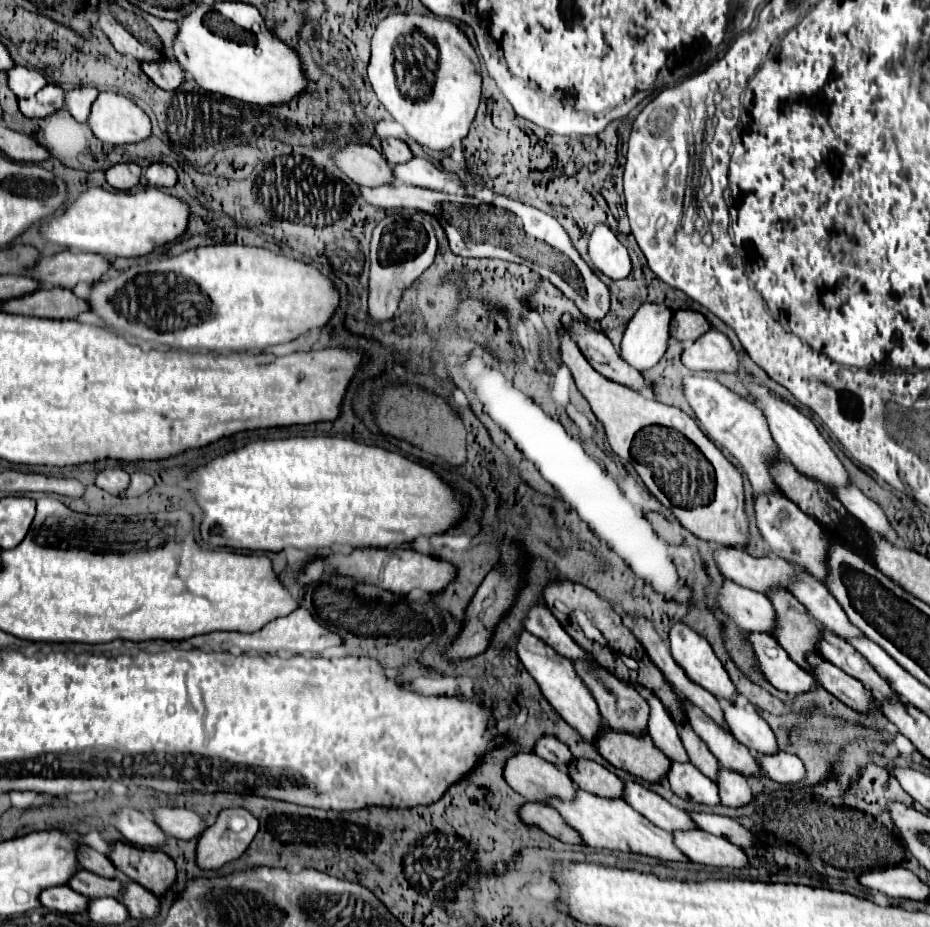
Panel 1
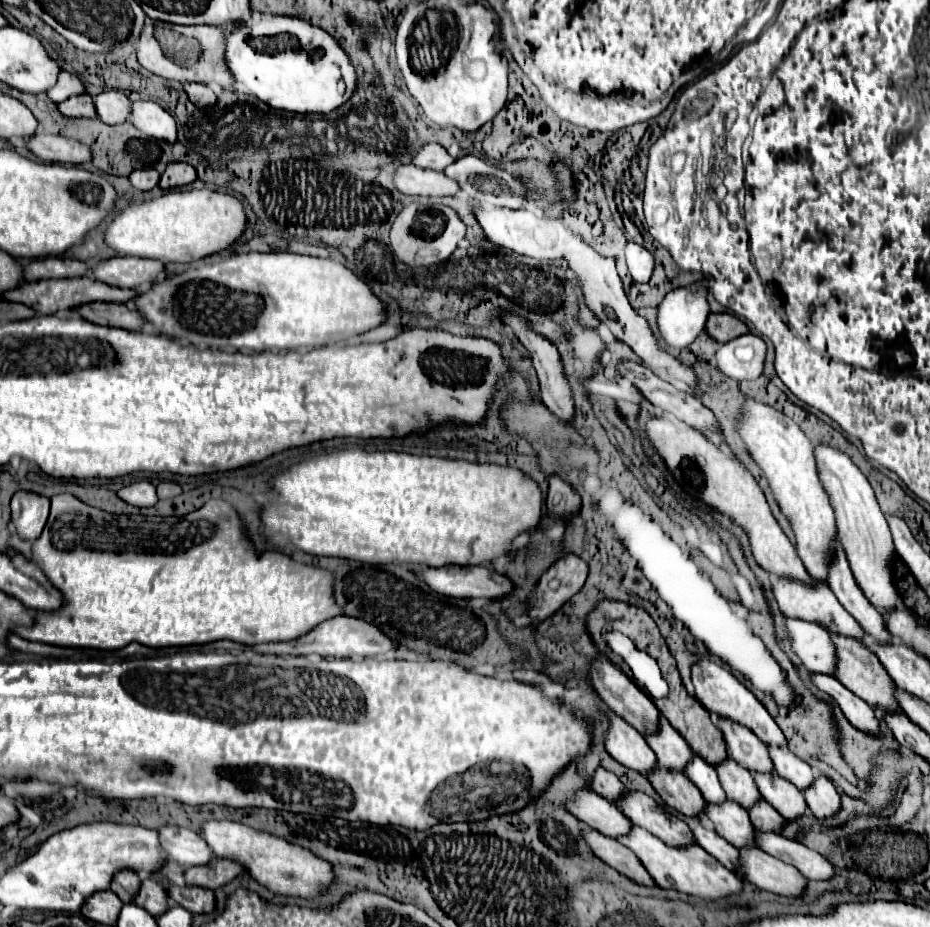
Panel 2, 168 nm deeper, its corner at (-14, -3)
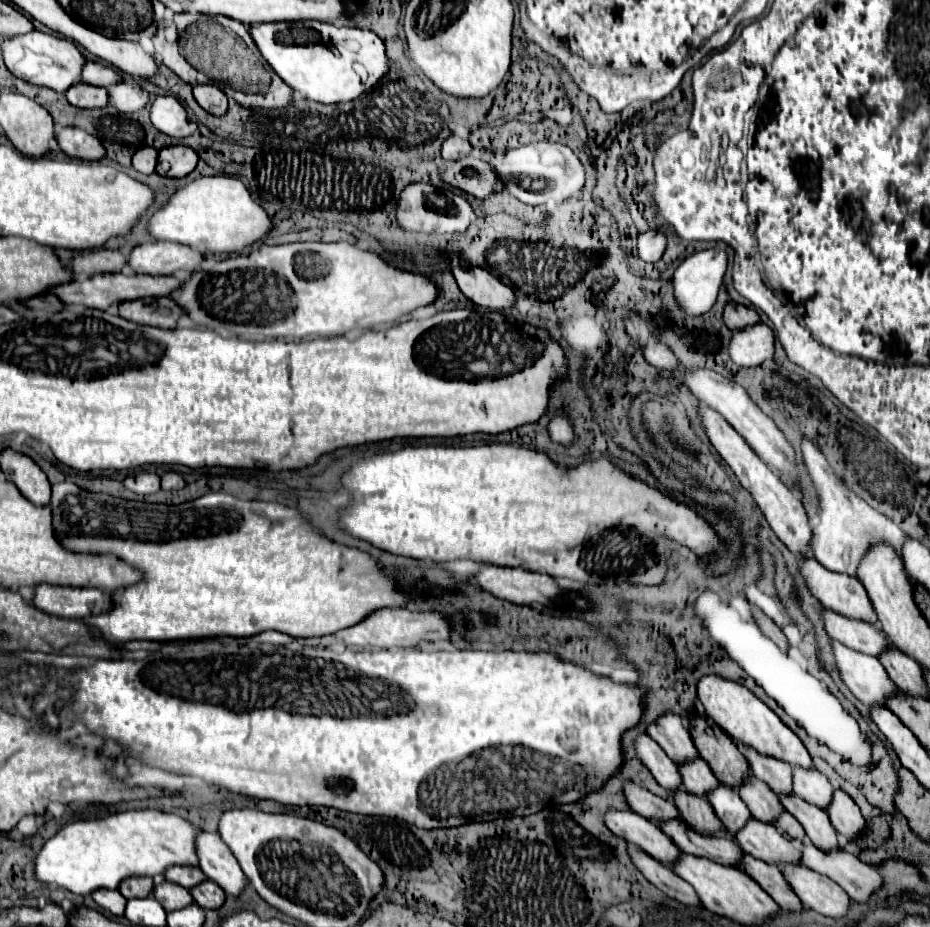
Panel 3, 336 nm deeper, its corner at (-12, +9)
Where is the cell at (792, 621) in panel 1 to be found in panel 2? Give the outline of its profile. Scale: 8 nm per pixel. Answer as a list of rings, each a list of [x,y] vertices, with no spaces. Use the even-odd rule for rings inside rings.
[[[832,634],[832,640],[834,640],[836,652],[838,652],[838,676],[836,678],[848,690],[852,690],[856,696],[860,696],[864,702],[868,702],[872,708],[904,714],[902,708],[898,708],[898,700],[894,700],[894,680],[890,680],[886,668],[882,668],[880,660],[878,660],[878,656],[874,656],[874,652],[870,652],[870,648],[866,648],[862,642],[858,642],[854,638]]]

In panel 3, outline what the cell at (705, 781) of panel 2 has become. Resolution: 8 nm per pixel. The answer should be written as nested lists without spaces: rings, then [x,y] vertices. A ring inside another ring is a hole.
[[[718,784],[714,790],[710,790],[708,802],[712,804],[714,812],[718,814],[718,818],[730,834],[734,834],[740,826],[744,826],[744,822],[752,818],[746,804],[740,800],[738,792],[726,784]]]

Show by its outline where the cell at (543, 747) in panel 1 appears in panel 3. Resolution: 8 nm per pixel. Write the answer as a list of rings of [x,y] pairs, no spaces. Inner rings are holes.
[[[624,780],[622,792],[628,798],[626,800],[628,806],[634,812],[646,816],[648,820],[670,820],[670,816],[678,816],[678,810],[670,800],[662,800],[654,796],[650,790],[638,786],[632,780]]]

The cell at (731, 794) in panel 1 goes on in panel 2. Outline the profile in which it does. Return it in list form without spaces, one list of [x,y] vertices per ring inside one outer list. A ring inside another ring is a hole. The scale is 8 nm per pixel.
[[[760,800],[754,808],[750,808],[748,814],[758,832],[778,832],[786,826],[786,820],[766,800]],[[778,826],[782,826],[782,828],[778,828]]]

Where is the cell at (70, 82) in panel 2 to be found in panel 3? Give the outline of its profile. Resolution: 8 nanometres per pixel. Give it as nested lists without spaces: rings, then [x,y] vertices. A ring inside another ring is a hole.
[[[86,62],[82,72],[80,72],[80,78],[78,78],[78,82],[92,84],[92,86],[110,86],[110,84],[116,84],[120,80],[122,78],[118,76],[116,70],[102,66],[98,62]]]

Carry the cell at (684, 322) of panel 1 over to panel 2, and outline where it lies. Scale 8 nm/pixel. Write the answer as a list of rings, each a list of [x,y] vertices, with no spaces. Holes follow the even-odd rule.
[[[710,314],[706,322],[706,332],[718,340],[718,342],[730,342],[732,338],[738,338],[748,332],[748,326],[738,320],[734,314]]]

